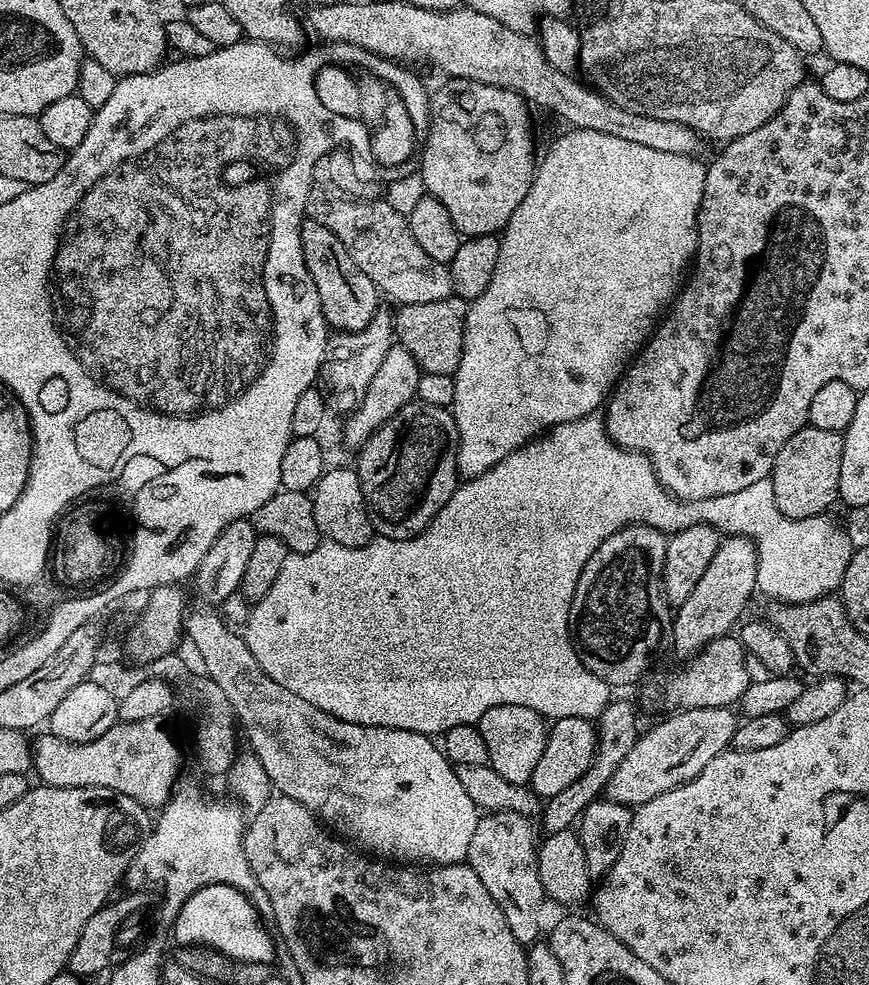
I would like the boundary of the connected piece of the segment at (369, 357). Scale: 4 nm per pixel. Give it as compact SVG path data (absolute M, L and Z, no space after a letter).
M384 306L377 307L374 318L370 318L362 330L344 330L329 339L326 359L322 365L322 388L326 393L326 403L333 413L351 414L359 408L370 382L374 382L374 374L378 374L382 361L393 346L394 316Z

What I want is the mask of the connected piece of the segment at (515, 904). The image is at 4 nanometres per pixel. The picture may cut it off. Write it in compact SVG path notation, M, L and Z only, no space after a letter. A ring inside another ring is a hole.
M489 812L481 815L478 826L474 826L474 838L470 838L470 850L468 851L467 864L478 874L482 886L486 886L486 891L490 893L490 898L498 902L498 910L506 914L506 922L510 930L514 930L514 938L525 946L537 943L540 932L540 911L546 905L544 887L540 877L540 867L536 861L538 855L538 836L532 829L533 821L529 817L514 812Z

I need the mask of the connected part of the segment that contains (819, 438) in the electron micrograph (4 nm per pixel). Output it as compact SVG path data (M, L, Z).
M806 426L782 446L778 458L774 458L770 479L774 486L774 502L778 502L778 510L782 510L786 518L805 520L822 516L832 503L840 500L843 445L843 432Z

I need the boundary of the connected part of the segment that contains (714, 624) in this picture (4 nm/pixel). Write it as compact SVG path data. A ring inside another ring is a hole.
M739 534L725 535L721 539L714 558L710 558L710 566L706 566L706 574L702 574L702 578L698 578L698 586L694 586L690 598L686 598L686 602L682 602L675 609L674 619L670 624L670 640L672 636L673 646L681 648L682 651L688 652L687 654L695 654L707 646L714 638L729 635L737 627L738 621L741 619L739 616L743 614L744 607L747 606L752 592L755 593L757 591L757 570L758 558L756 557L755 542Z

